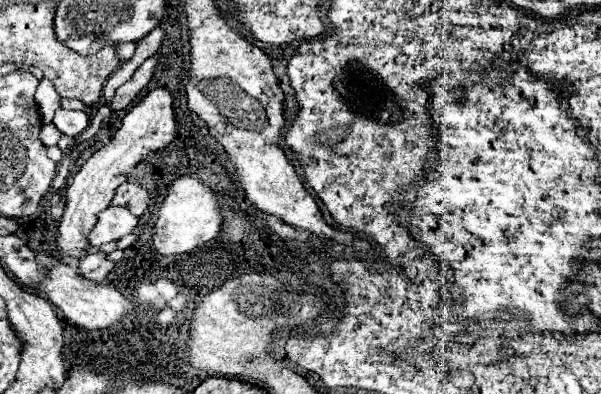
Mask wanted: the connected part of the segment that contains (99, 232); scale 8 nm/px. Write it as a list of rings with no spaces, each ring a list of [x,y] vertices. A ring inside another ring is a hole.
[[[106,208],[100,212],[96,226],[88,234],[88,244],[100,246],[114,240],[120,240],[122,236],[130,234],[138,224],[138,218],[128,212],[128,208]]]

